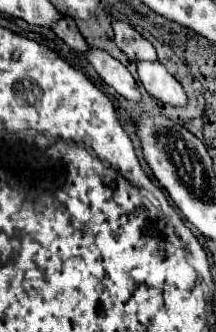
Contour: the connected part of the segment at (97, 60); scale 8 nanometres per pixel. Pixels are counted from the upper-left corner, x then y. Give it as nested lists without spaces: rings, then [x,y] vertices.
[[[89,49],[87,61],[95,67],[99,77],[109,87],[113,87],[127,101],[135,101],[141,105],[141,91],[139,91],[135,79],[131,77],[131,73],[125,69],[125,65],[121,65],[117,59],[113,59],[109,53],[105,53],[101,49]]]

